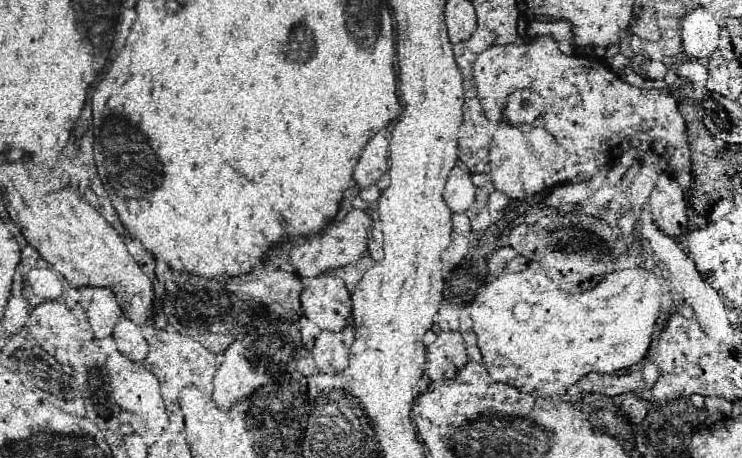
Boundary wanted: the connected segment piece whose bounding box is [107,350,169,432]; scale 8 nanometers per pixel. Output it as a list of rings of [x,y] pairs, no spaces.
[[[117,350],[109,356],[107,368],[109,368],[109,376],[111,376],[109,384],[111,384],[111,388],[113,388],[113,398],[115,398],[115,402],[117,402],[123,410],[131,412],[137,420],[141,420],[149,430],[153,430],[153,432],[163,430],[163,428],[169,424],[169,418],[167,418],[167,412],[165,412],[163,402],[161,402],[161,396],[159,396],[159,386],[161,386],[161,382],[157,380],[157,376],[151,374],[151,372],[149,372],[145,366],[141,366],[139,362],[129,360],[127,356],[123,356],[123,354],[117,352]]]

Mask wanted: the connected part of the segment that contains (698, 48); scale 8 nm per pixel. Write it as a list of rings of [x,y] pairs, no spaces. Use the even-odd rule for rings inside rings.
[[[693,10],[681,22],[681,42],[689,58],[707,58],[717,48],[719,26],[705,10]]]

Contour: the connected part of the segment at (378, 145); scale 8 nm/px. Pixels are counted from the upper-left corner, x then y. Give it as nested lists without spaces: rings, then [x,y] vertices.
[[[377,132],[369,138],[369,142],[363,146],[363,150],[357,158],[355,172],[353,172],[353,178],[357,180],[357,184],[363,188],[367,184],[373,184],[379,178],[379,168],[383,166],[385,160],[387,160],[385,138],[381,132]]]

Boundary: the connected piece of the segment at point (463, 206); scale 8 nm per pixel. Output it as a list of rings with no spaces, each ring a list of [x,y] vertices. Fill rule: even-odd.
[[[457,162],[455,168],[451,170],[445,186],[445,202],[449,202],[449,208],[453,212],[465,212],[473,200],[475,200],[477,188],[471,182],[469,170],[465,164]]]

